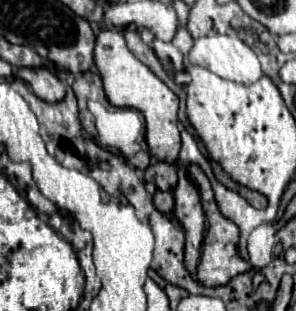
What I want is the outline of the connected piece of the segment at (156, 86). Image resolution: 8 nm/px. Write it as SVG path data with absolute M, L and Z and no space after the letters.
M104 27L96 35L94 61L100 71L104 93L114 107L138 109L146 119L146 143L150 153L164 163L176 163L180 151L180 131L178 131L178 99L176 95L142 63L124 43L124 35L116 27Z

